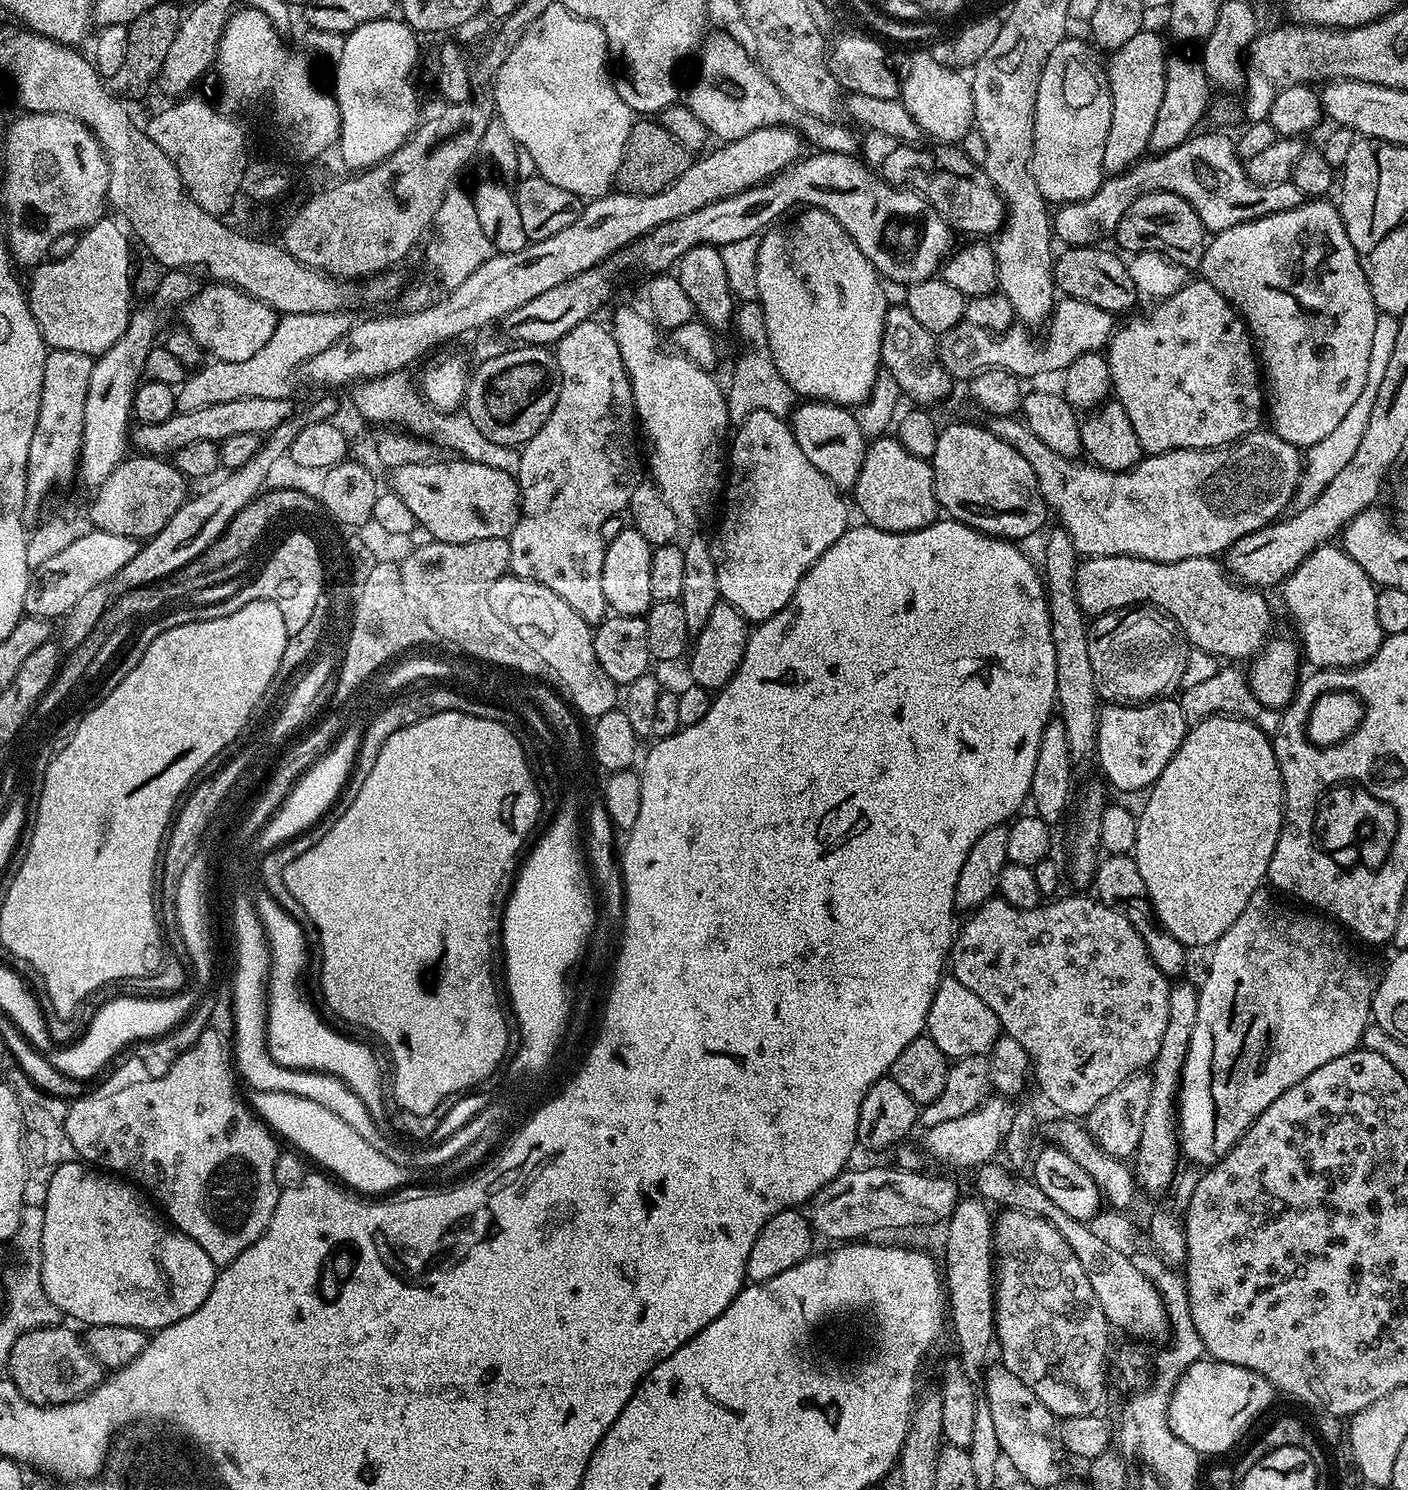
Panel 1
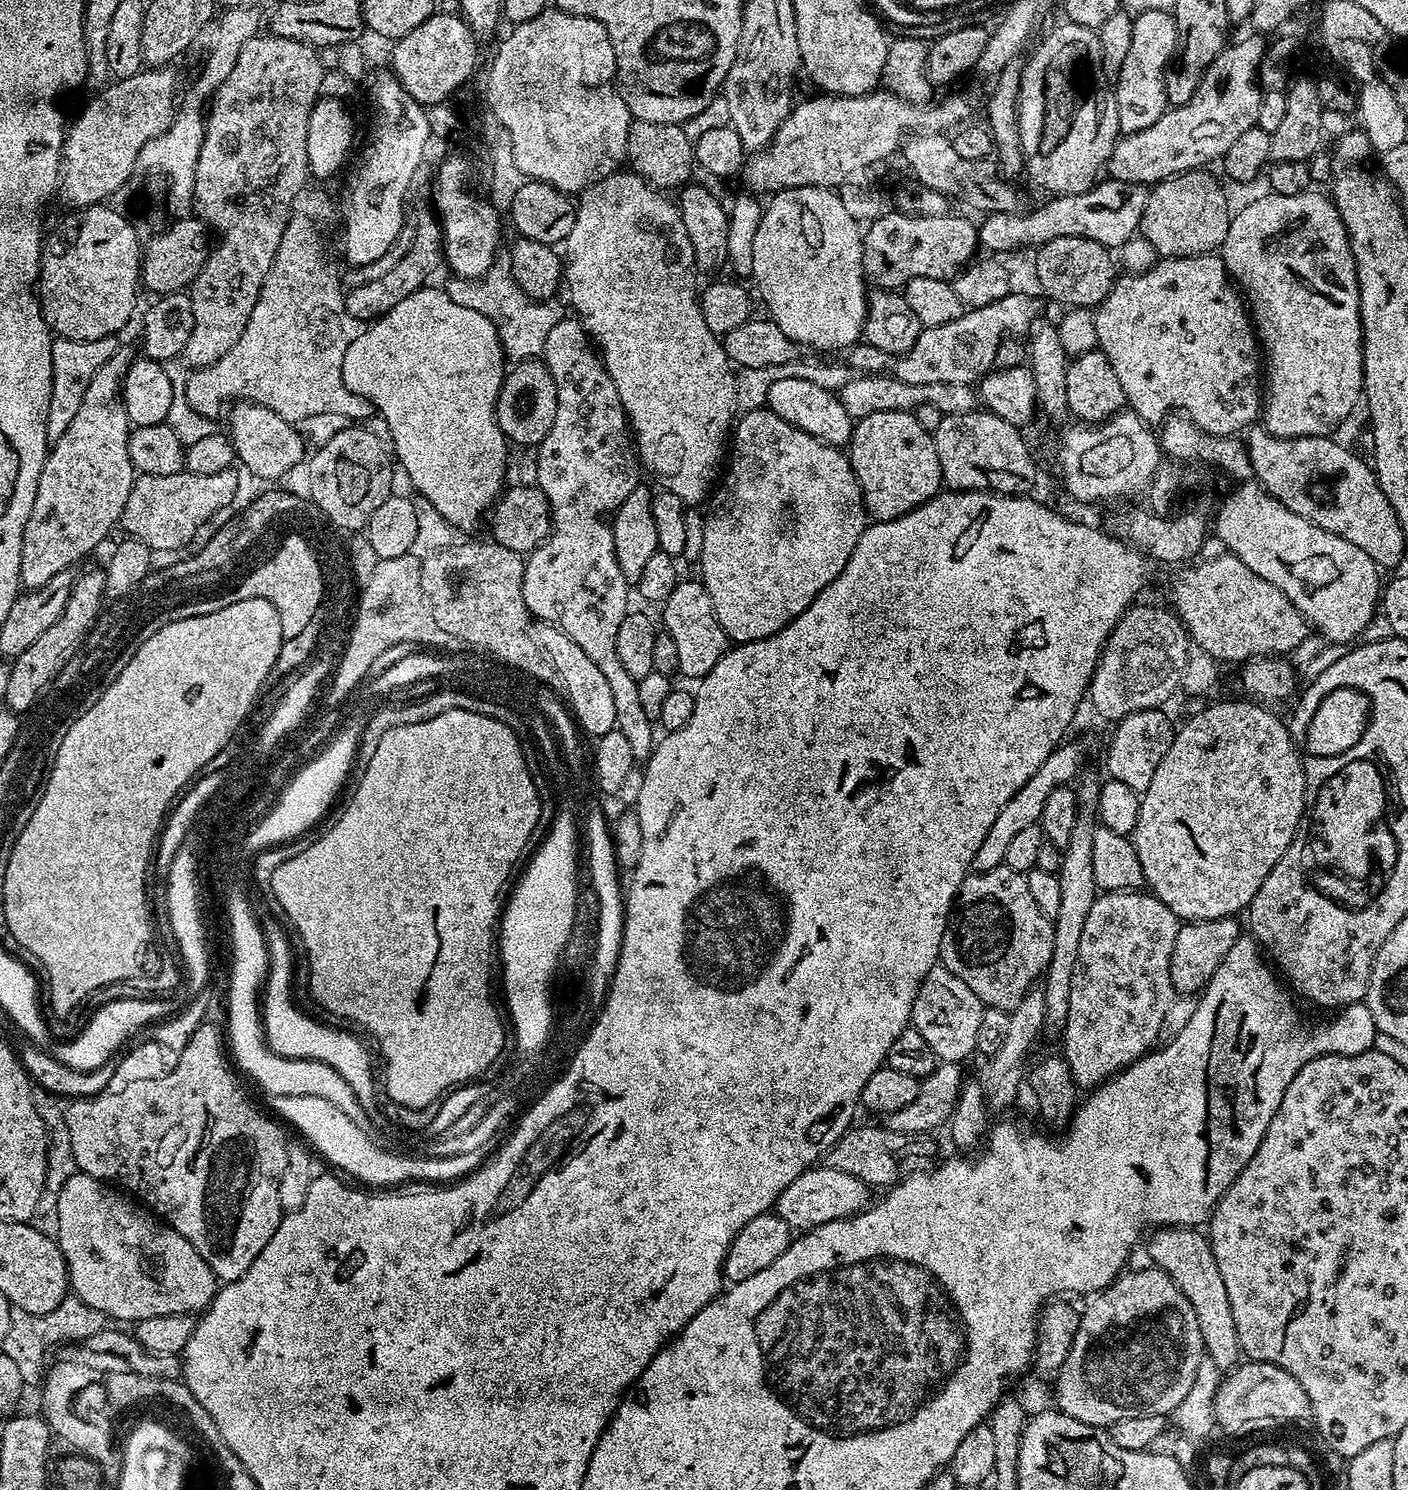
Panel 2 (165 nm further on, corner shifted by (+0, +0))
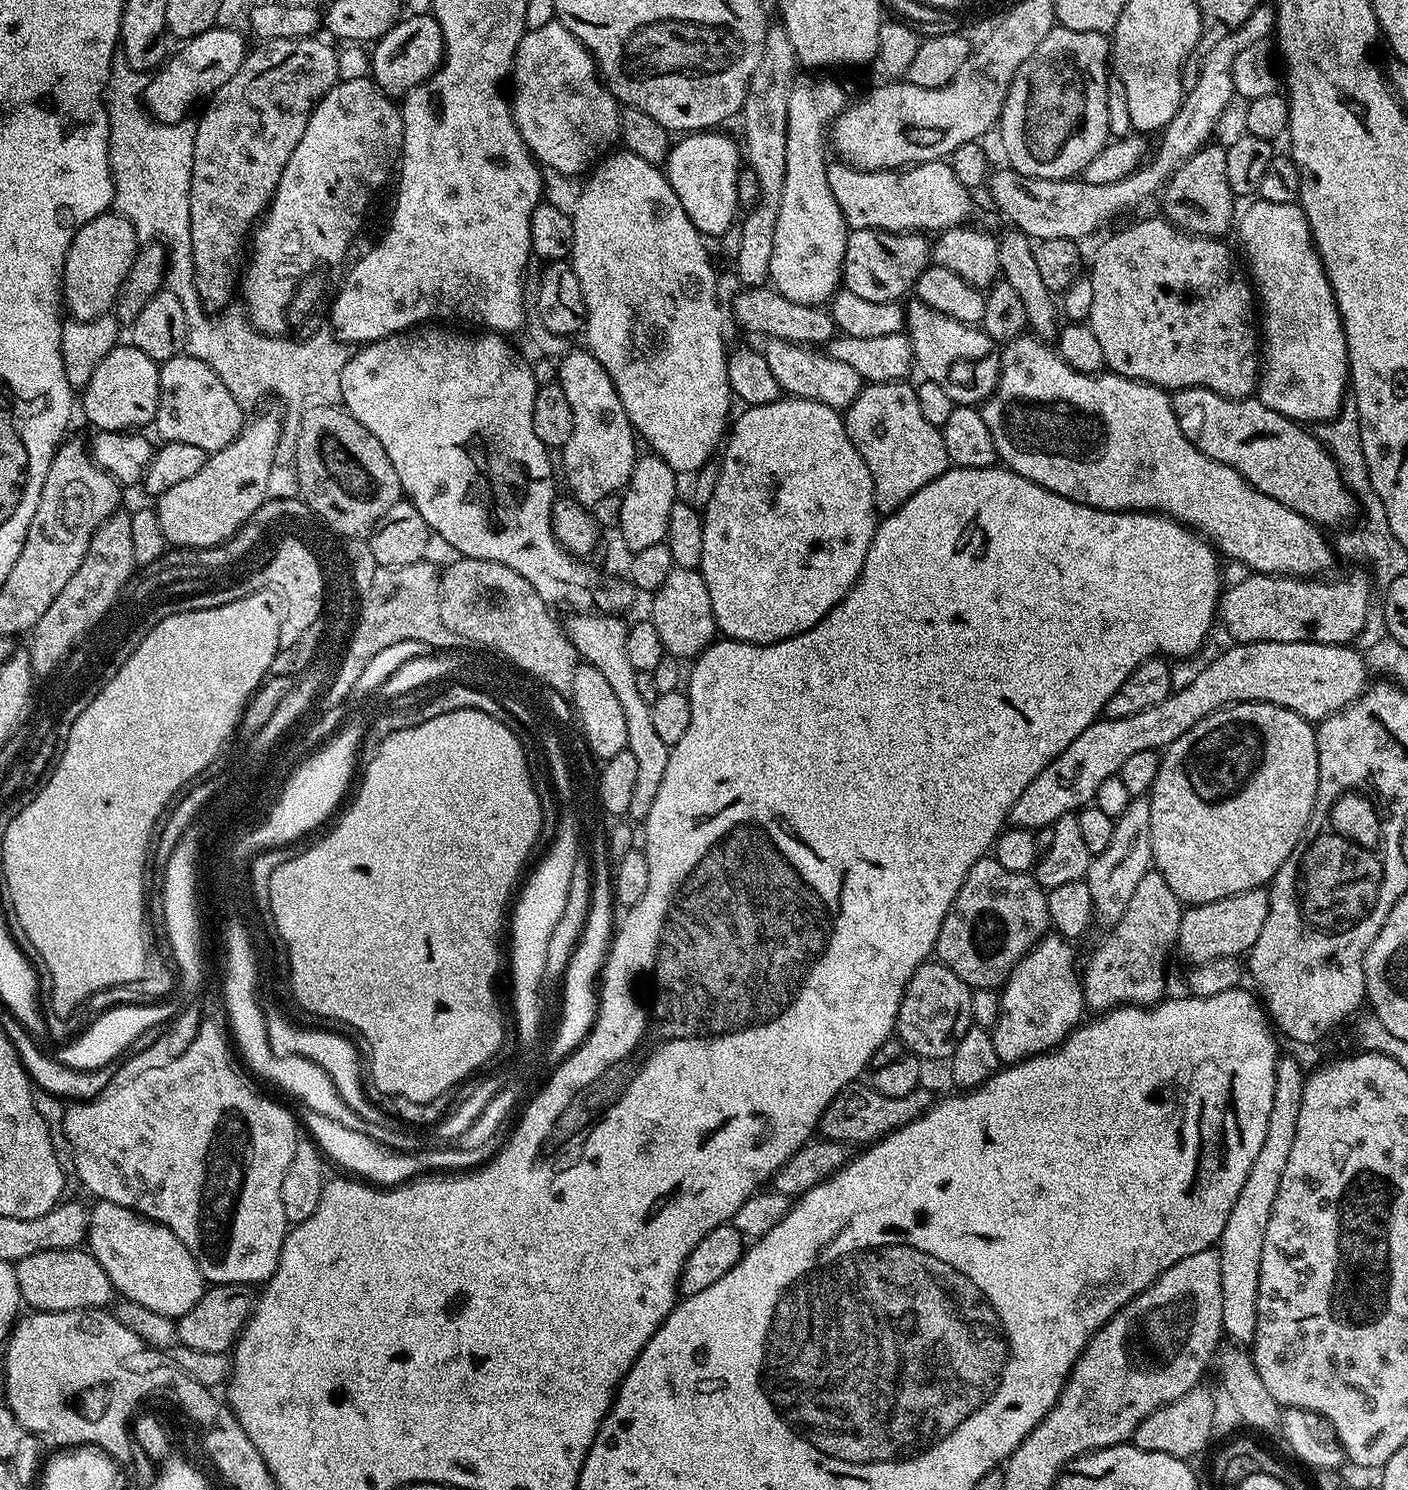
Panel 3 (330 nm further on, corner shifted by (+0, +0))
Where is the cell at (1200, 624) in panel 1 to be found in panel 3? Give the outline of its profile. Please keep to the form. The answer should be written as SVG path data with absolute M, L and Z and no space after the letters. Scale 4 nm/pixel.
M1367 571L1352 572L1331 584L1328 578L1297 578L1294 576L1269 576L1248 574L1245 580L1233 588L1223 589L1218 605L1219 623L1228 627L1233 641L1241 644L1250 642L1310 642L1311 644L1351 645L1366 623L1368 609L1373 607L1373 581Z

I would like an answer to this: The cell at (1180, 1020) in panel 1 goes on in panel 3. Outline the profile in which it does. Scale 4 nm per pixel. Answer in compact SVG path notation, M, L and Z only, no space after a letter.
M1267 887L1246 890L1230 898L1218 898L1218 902L1206 902L1185 907L1180 914L1178 926L1178 952L1192 964L1201 964L1219 956L1243 957L1251 952L1266 916L1270 914L1270 898Z

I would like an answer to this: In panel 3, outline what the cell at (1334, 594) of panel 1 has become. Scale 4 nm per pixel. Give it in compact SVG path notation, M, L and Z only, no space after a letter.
M1021 334L1015 340L1009 340L1007 344L1003 345L1000 352L1000 377L992 395L984 401L979 411L986 422L986 430L990 430L990 438L994 438L996 455L1002 461L1003 467L1011 468L1022 478L1026 478L1054 494L1062 494L1062 498L1077 500L1079 504L1085 504L1091 508L1101 508L1104 512L1159 512L1167 514L1178 523L1185 524L1187 528L1200 533L1221 557L1229 556L1230 559L1245 564L1248 570L1256 574L1316 578L1327 573L1324 571L1332 564L1332 558L1334 559L1333 545L1328 536L1326 538L1320 533L1323 531L1313 521L1306 519L1305 516L1298 514L1292 508L1288 508L1282 502L1262 494L1255 486L1248 483L1242 474L1238 474L1238 470L1210 458L1205 452L1198 450L1194 444L1188 441L1186 434L1182 434L1182 430L1178 426L1172 397L1165 389L1156 388L1153 384L1147 384L1141 380L1131 380L1111 370L1101 370L1095 374L1079 372L1063 360L1055 347L1049 346L1045 341L1031 334Z

